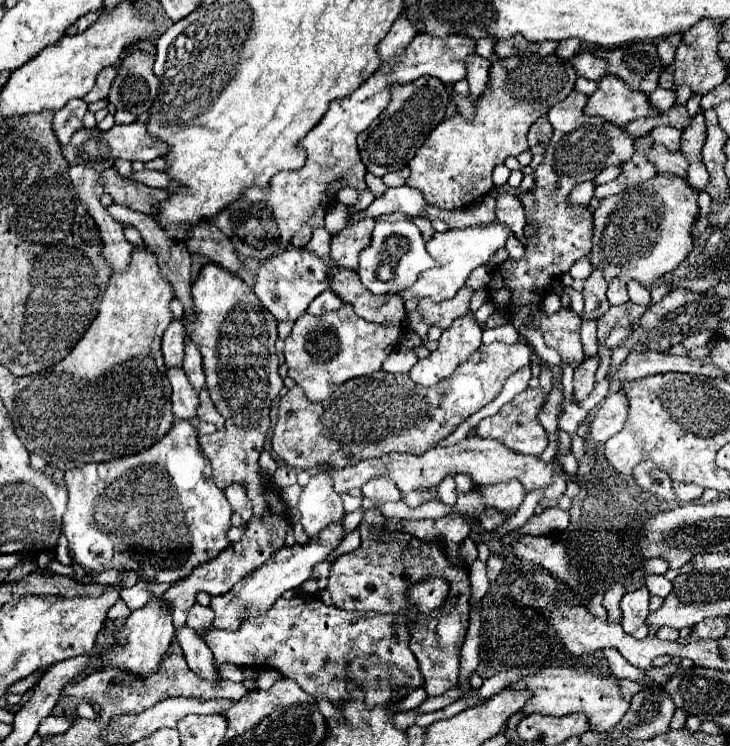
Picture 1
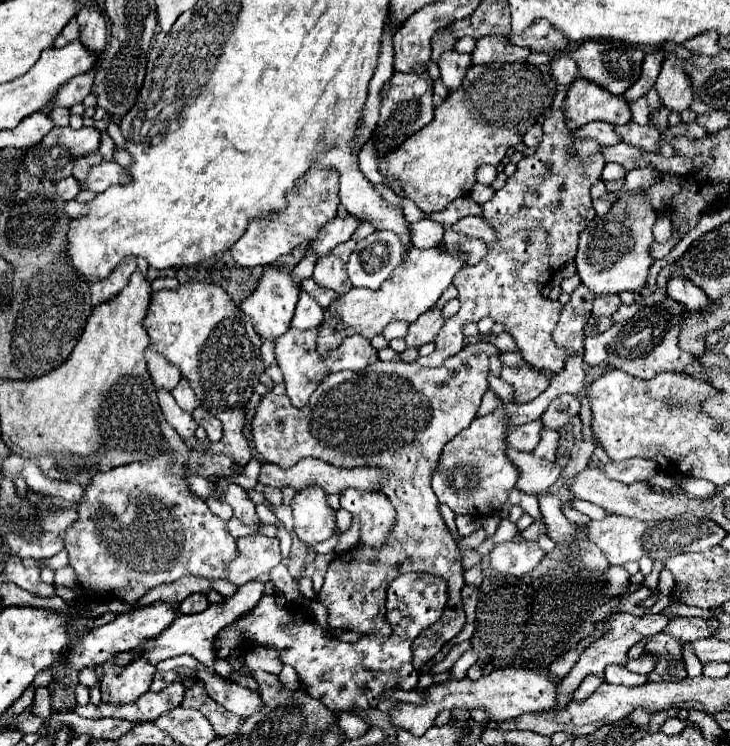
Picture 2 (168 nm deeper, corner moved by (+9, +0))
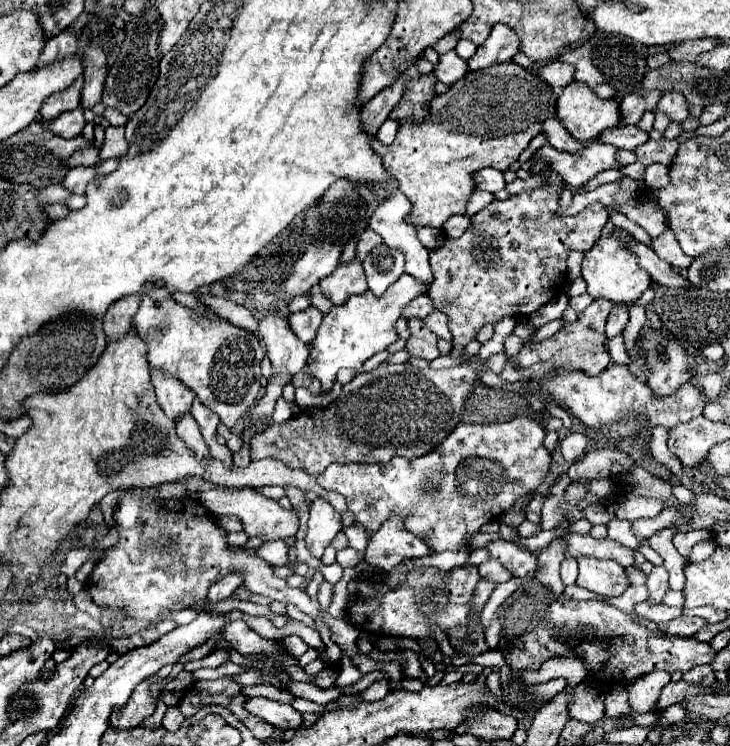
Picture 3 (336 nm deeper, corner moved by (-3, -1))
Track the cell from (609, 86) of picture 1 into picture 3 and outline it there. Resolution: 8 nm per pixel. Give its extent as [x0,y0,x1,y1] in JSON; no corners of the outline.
[556,82,620,142]

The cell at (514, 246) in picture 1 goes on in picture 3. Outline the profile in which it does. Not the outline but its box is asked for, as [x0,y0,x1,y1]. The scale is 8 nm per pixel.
[442,214,470,238]

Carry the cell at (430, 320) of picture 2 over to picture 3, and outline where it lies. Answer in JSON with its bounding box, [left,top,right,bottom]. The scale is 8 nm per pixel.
[406,318,440,362]

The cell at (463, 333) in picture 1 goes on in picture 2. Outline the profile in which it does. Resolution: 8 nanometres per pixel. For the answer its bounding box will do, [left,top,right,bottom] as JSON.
[416,109,606,373]

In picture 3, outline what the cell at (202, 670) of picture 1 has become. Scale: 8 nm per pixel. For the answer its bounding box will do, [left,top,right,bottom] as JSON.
[246,698,302,730]

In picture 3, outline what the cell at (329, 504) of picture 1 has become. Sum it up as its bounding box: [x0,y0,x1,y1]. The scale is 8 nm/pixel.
[306,498,342,560]

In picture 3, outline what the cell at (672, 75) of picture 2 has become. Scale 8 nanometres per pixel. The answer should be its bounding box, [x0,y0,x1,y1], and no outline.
[656,94,688,124]

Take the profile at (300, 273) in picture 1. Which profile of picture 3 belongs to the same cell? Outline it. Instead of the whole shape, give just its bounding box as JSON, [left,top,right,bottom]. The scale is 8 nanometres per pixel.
[258,314,308,376]

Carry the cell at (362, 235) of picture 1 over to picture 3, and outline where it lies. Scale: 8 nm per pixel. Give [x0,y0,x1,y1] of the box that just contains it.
[320,258,368,306]

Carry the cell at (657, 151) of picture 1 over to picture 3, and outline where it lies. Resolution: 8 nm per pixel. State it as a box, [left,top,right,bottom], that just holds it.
[530,140,620,188]

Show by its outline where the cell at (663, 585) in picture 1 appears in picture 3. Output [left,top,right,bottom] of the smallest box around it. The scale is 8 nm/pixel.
[638,540,662,566]

